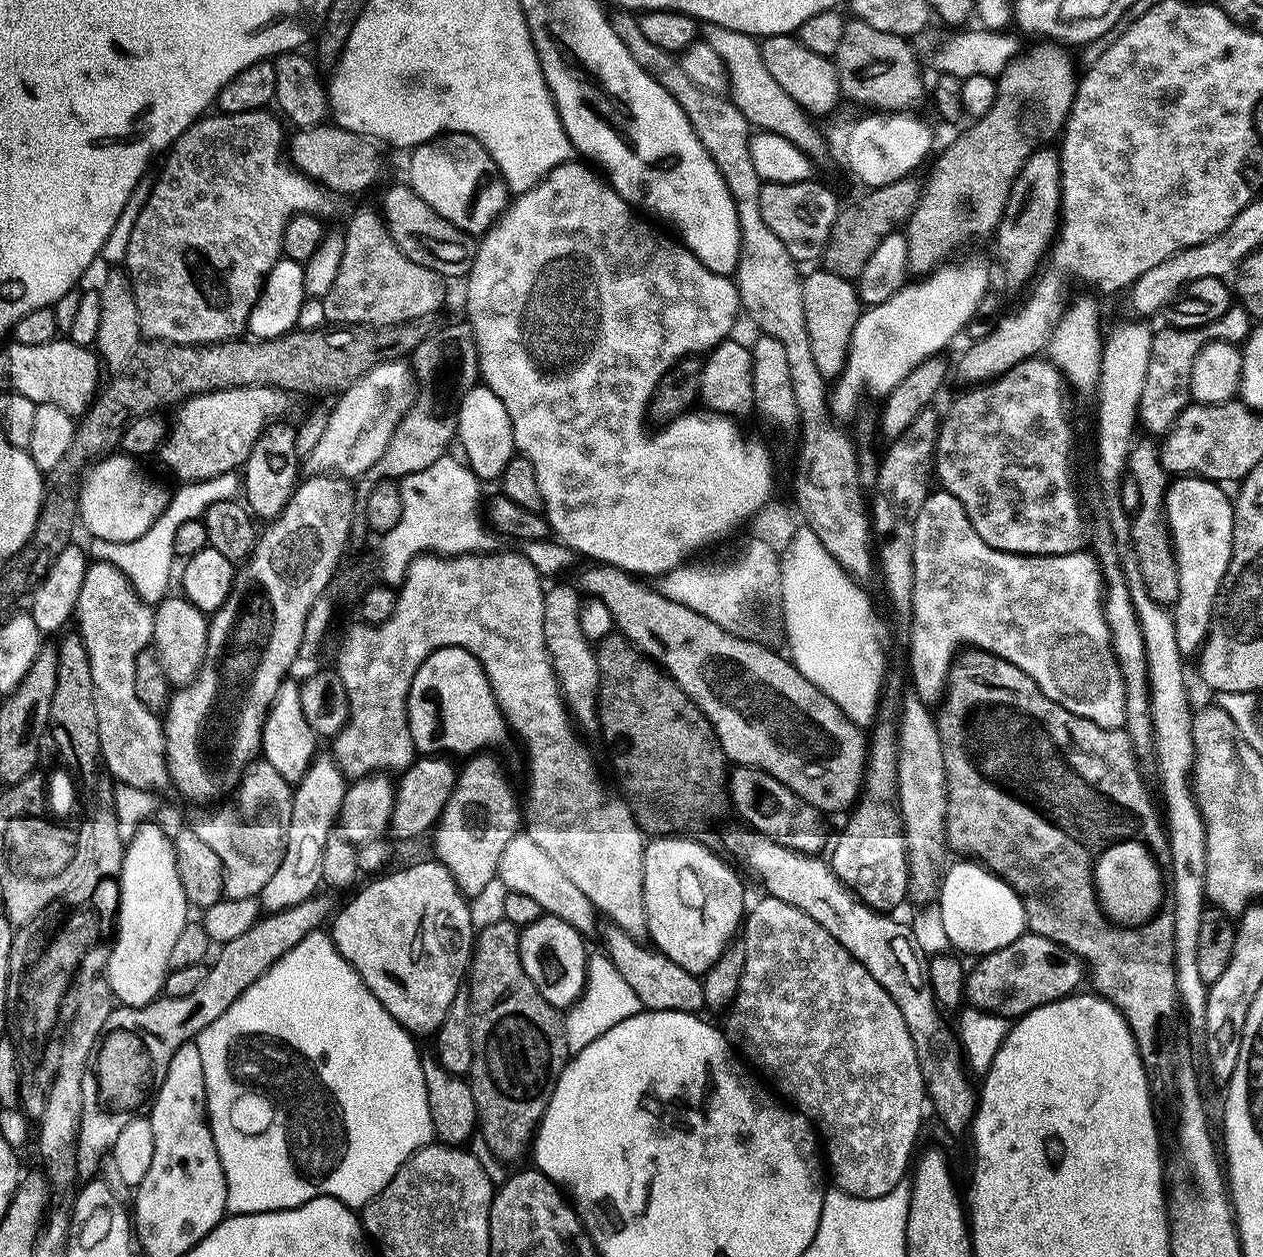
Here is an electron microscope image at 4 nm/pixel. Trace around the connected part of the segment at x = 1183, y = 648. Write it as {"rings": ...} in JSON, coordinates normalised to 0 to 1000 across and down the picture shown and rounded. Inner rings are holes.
{"rings":[[[941,378],[932,381],[925,389],[923,416],[928,424],[931,449],[934,454],[934,475],[930,484],[933,517],[937,523],[949,523],[956,512],[963,477],[972,459],[975,440],[979,438],[978,407],[976,399],[962,382],[951,382]]]}

